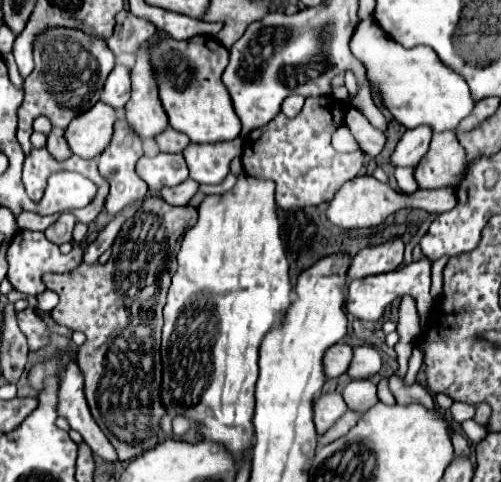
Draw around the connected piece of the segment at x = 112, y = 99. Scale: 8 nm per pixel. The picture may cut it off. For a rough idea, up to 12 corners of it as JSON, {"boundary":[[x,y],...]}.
{"boundary":[[116,65],[100,101],[122,109],[130,99],[130,69]]}

